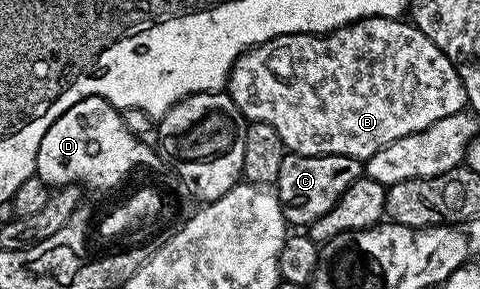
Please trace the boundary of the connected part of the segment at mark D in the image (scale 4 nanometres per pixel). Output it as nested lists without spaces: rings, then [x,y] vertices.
[[[98,95],[87,97],[71,105],[71,109],[67,109],[67,113],[56,119],[47,133],[43,133],[35,173],[53,189],[84,185],[97,191],[109,191],[119,186],[128,177],[129,171],[136,167],[162,166],[162,156],[145,143],[148,142],[144,138],[129,132],[118,108]]]

